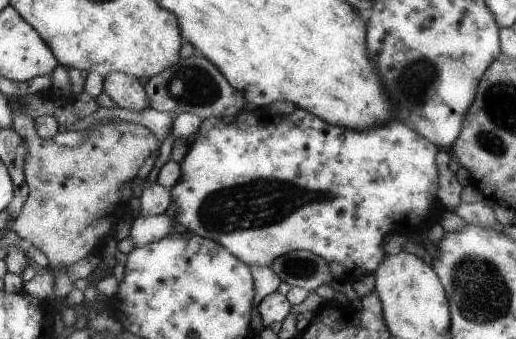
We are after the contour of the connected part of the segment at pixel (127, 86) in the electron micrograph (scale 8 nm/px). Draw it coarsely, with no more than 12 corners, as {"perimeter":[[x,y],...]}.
{"perimeter":[[122,72],[106,74],[105,92],[118,107],[147,108],[138,78]]}

